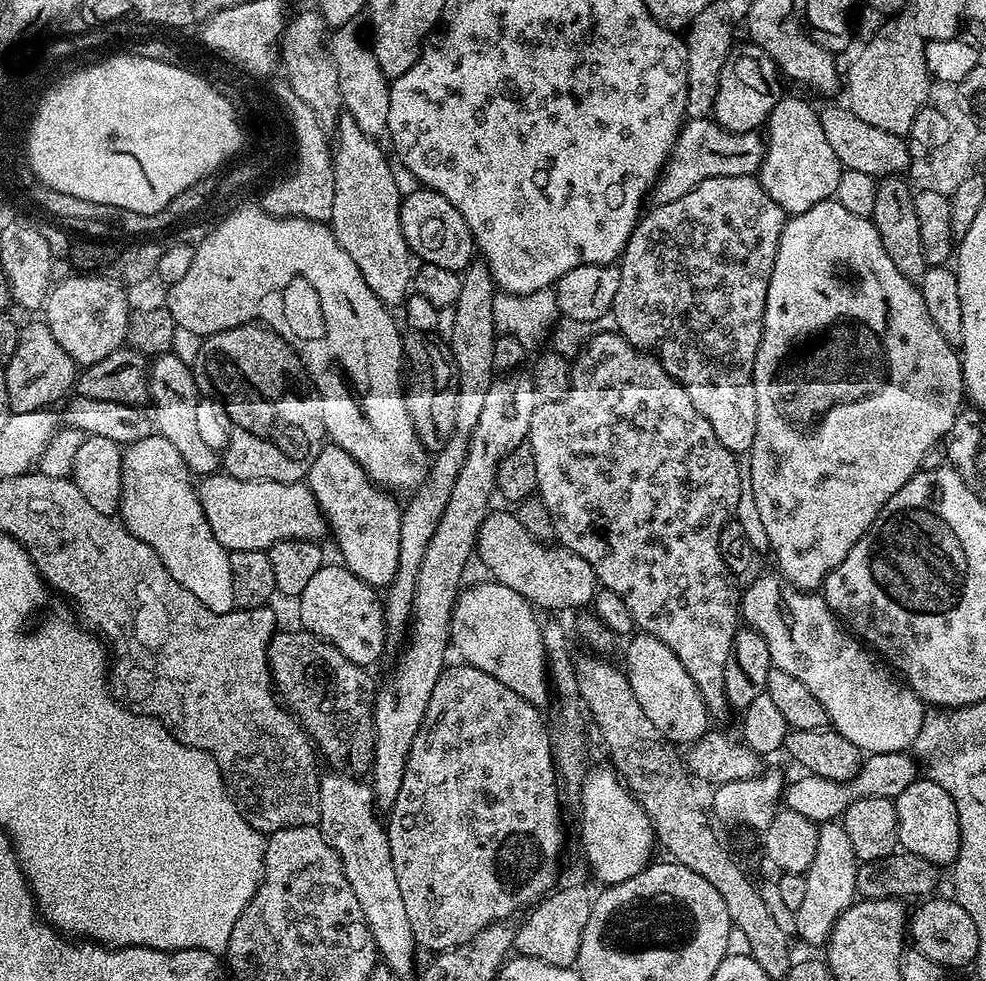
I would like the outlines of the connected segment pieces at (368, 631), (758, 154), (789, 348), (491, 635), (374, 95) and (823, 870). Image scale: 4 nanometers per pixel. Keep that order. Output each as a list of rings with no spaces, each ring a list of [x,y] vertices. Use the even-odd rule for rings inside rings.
[[[325,563],[324,567],[310,578],[306,590],[298,597],[300,620],[303,631],[312,632],[328,644],[334,645],[350,662],[361,666],[372,666],[372,663],[384,652],[384,605],[377,589],[362,582],[343,563]]]
[[[715,119],[688,120],[681,128],[668,163],[664,165],[662,179],[653,187],[650,200],[653,205],[674,202],[682,194],[690,194],[694,186],[706,182],[711,176],[756,176],[764,160],[766,140],[759,131],[731,132]]]
[[[835,198],[823,200],[818,206],[810,206],[810,210],[785,219],[774,270],[770,274],[762,342],[754,358],[754,398],[758,402],[758,430],[747,459],[750,462],[750,486],[754,486],[754,502],[766,529],[768,546],[771,555],[776,555],[775,567],[789,584],[801,590],[816,590],[840,565],[842,558],[854,550],[858,538],[870,530],[882,506],[886,506],[886,502],[890,502],[890,498],[921,471],[924,455],[947,437],[966,400],[961,353],[942,338],[938,326],[934,326],[930,314],[926,314],[926,302],[922,302],[919,287],[890,262],[890,254],[886,254],[886,246],[882,246],[882,238],[878,238],[878,230],[871,219],[850,214],[850,210],[845,210]]]
[[[485,579],[485,584],[476,584],[473,588],[465,587],[460,595],[456,598],[456,605],[452,608],[452,631],[450,633],[450,644],[463,663],[474,666],[478,670],[486,670],[486,674],[490,674],[494,678],[498,678],[498,682],[502,682],[502,686],[510,686],[510,690],[514,690],[514,694],[518,694],[522,698],[526,698],[526,702],[537,706],[544,706],[547,700],[550,700],[550,677],[548,674],[548,655],[544,649],[544,629],[542,620],[539,620],[537,609],[526,598],[522,598],[522,594],[518,594],[518,590],[510,590],[510,586],[505,584],[497,584],[495,580]]]
[[[355,23],[337,27],[330,36],[330,47],[334,54],[334,66],[338,66],[338,90],[343,111],[368,136],[383,137],[388,130],[390,118],[390,81],[382,74],[378,58],[372,53],[372,45],[360,37]]]
[[[821,823],[818,827],[818,851],[814,854],[814,862],[810,862],[804,873],[806,895],[802,906],[798,906],[794,914],[796,932],[806,943],[827,945],[834,922],[857,899],[857,867],[854,846],[850,846],[850,838],[846,835],[843,823]]]

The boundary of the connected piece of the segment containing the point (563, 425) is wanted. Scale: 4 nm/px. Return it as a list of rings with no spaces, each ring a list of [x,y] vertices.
[[[619,332],[598,333],[579,349],[579,355],[571,361],[572,388],[564,400],[550,400],[537,403],[534,418],[530,418],[527,444],[532,448],[534,462],[538,466],[538,495],[546,502],[546,510],[550,510],[550,518],[554,518],[555,539],[574,554],[586,558],[594,570],[597,581],[603,587],[614,590],[626,602],[630,614],[634,618],[636,628],[641,633],[658,638],[658,642],[666,642],[678,662],[686,666],[686,674],[694,678],[694,686],[698,686],[698,694],[702,694],[702,702],[706,702],[709,717],[713,721],[724,720],[730,715],[726,698],[726,658],[730,658],[730,650],[734,642],[734,634],[741,623],[740,601],[741,589],[736,589],[737,577],[732,575],[726,562],[722,562],[722,554],[718,550],[718,534],[727,520],[733,519],[738,506],[740,483],[738,482],[737,453],[726,450],[722,442],[711,428],[710,422],[694,410],[694,402],[690,402],[690,394],[673,376],[660,365],[660,361],[650,352],[636,348],[621,336]]]

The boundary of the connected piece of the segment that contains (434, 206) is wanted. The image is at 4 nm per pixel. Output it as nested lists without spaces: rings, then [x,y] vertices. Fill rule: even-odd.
[[[420,186],[405,195],[400,201],[400,221],[402,234],[417,261],[459,273],[472,263],[477,246],[472,240],[470,226],[466,226],[466,218],[462,218],[462,214],[458,214],[458,210],[454,210],[454,206],[433,188]]]

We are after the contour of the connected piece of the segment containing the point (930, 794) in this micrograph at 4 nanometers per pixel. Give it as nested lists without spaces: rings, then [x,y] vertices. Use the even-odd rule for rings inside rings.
[[[918,778],[894,797],[894,803],[898,814],[899,847],[910,854],[918,854],[918,858],[926,858],[931,864],[951,866],[960,852],[960,827],[954,798],[950,798],[938,782]]]

